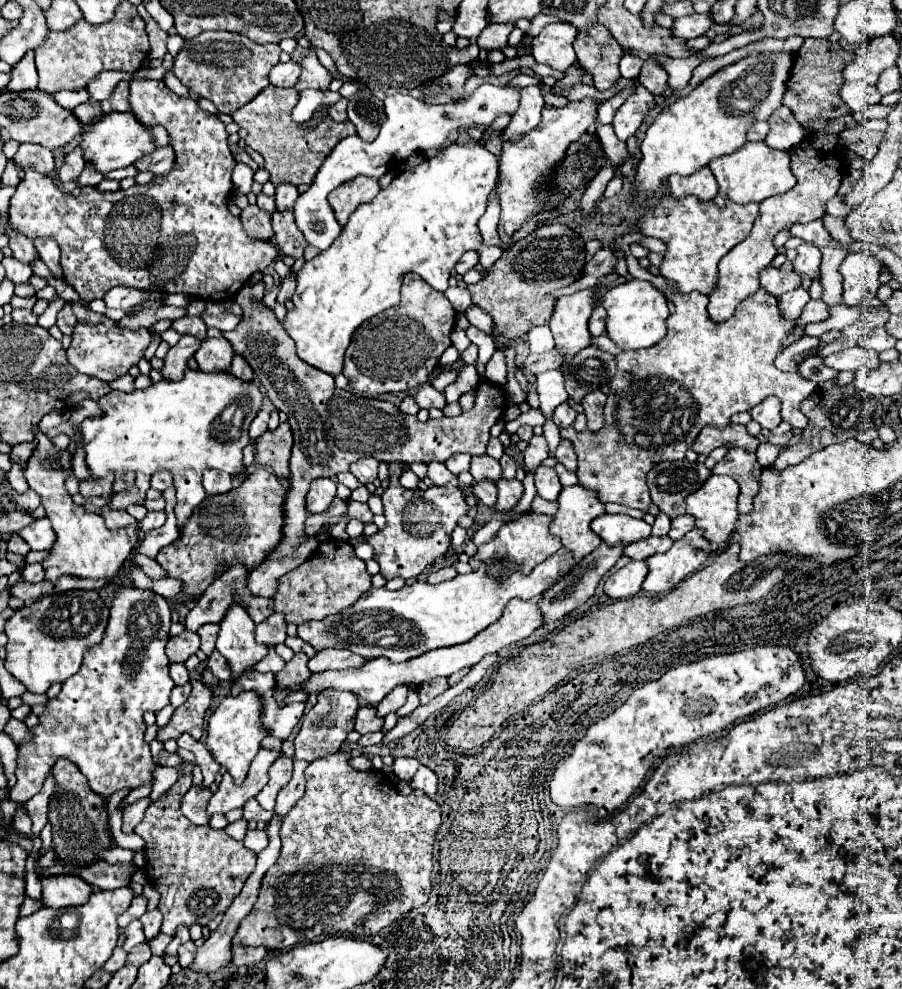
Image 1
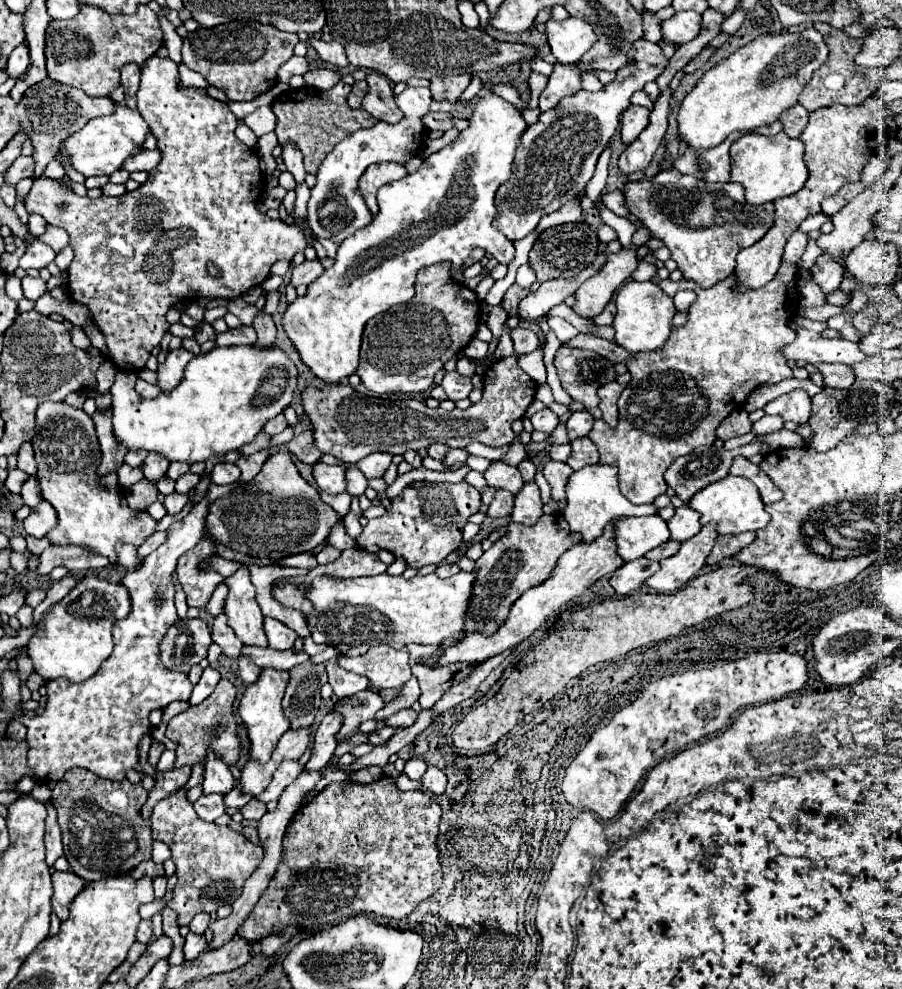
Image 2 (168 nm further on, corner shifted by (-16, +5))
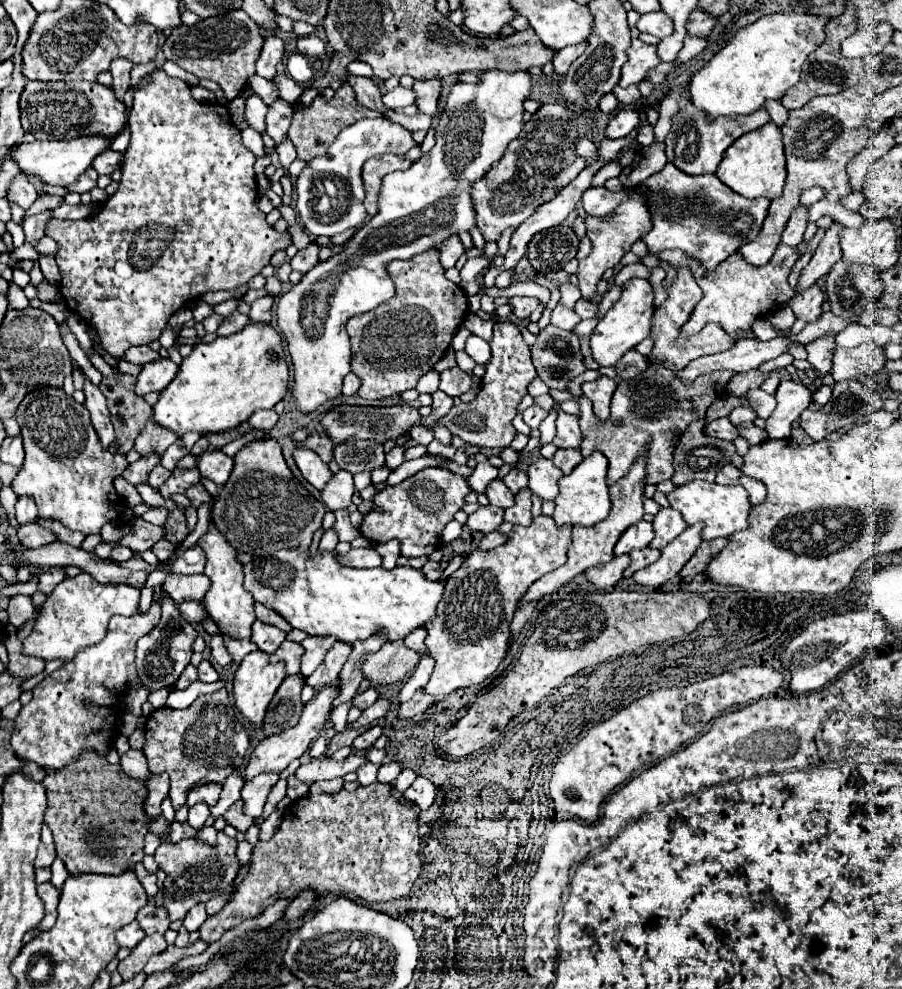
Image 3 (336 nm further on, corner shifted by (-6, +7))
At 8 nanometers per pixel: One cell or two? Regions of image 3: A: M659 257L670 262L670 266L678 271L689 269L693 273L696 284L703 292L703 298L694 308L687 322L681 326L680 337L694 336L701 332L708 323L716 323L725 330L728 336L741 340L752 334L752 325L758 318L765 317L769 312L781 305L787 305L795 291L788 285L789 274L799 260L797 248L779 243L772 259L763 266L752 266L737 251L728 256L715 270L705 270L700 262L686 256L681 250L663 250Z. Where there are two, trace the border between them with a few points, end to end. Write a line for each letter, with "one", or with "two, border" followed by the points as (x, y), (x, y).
A: one

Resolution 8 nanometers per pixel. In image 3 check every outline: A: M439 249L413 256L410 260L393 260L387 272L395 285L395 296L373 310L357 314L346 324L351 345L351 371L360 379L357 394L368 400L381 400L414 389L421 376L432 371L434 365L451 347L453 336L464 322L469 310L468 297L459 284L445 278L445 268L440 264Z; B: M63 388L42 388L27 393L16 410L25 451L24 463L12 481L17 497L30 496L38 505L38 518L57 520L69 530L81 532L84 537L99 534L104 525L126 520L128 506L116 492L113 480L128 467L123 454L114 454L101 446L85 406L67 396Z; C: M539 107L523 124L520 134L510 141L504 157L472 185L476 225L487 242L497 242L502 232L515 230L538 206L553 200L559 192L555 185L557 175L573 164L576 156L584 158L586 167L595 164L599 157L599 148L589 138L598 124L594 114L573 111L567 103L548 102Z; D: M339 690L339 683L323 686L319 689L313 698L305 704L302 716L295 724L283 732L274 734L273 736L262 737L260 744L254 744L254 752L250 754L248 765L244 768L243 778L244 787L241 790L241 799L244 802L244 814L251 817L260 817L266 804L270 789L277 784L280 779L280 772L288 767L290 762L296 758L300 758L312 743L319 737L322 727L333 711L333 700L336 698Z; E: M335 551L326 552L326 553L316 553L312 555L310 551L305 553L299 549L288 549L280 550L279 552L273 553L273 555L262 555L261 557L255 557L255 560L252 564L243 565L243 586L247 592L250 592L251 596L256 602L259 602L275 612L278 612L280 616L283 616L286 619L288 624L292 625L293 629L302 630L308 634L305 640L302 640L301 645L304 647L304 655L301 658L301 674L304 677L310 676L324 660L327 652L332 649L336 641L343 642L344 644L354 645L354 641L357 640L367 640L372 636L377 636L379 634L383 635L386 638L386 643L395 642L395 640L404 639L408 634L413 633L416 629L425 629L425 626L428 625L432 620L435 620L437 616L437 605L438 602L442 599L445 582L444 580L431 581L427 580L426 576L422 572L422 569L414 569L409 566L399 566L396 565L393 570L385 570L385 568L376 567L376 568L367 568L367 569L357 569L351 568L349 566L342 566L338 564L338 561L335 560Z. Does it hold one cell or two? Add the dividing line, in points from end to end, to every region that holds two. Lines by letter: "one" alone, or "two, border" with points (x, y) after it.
A: one
B: one
C: two, border (588, 137), (582, 137), (574, 145), (574, 152), (577, 155)
D: two, border (279, 773), (277, 771), (262, 772), (245, 781)
E: two, border (308, 636), (332, 635), (337, 640)

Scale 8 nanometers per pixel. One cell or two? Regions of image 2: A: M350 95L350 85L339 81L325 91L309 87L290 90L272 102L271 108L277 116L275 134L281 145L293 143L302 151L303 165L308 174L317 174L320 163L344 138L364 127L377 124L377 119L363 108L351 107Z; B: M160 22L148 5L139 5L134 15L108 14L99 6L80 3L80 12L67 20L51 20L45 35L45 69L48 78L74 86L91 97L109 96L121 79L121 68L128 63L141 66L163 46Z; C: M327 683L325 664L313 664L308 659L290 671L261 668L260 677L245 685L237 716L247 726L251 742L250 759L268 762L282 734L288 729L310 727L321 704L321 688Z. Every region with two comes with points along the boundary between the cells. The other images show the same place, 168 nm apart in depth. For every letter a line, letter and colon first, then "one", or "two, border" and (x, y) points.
A: one
B: one
C: two, border (289, 671), (288, 681), (280, 705), (290, 728)

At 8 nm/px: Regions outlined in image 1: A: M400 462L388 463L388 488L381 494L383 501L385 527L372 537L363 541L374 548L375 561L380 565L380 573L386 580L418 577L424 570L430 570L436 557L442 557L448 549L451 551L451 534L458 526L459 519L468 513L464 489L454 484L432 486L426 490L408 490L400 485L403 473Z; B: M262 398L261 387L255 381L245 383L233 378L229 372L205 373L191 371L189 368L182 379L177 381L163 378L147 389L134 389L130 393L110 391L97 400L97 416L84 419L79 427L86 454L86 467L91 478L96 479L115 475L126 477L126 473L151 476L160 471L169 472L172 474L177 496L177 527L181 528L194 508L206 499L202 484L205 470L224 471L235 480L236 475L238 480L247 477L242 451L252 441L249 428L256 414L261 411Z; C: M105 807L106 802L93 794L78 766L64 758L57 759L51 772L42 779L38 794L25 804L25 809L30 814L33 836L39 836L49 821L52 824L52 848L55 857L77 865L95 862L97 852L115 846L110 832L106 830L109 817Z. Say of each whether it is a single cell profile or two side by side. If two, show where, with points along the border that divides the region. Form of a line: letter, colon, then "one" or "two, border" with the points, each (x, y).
A: one
B: one
C: two, border (51, 772), (55, 779), (55, 787), (47, 807), (47, 818), (49, 820)

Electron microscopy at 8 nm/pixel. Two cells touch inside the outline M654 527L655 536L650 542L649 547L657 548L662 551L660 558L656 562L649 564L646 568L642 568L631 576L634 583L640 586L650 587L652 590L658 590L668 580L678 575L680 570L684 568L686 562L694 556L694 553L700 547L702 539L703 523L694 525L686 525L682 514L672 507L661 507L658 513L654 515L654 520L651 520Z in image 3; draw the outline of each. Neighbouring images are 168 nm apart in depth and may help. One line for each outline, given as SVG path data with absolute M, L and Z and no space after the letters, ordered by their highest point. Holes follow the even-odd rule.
M661 507L654 515L654 520L651 520L651 524L654 527L655 536L649 547L657 548L660 551L687 528L682 514L672 507Z
M703 523L687 525L686 530L662 550L662 555L656 562L649 564L631 576L634 583L640 586L658 590L668 580L678 575L686 562L694 556L700 547Z

